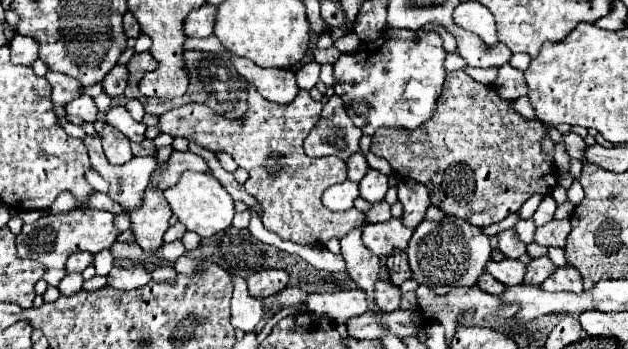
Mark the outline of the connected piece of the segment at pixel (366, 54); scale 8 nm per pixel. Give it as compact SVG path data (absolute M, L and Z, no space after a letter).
M385 29L383 37L377 41L365 41L355 53L343 53L335 67L335 93L343 99L343 105L353 119L353 123L363 131L373 135L379 127L403 127L417 129L435 111L435 101L441 95L445 81L445 49L443 39L437 31L409 31L409 29Z

